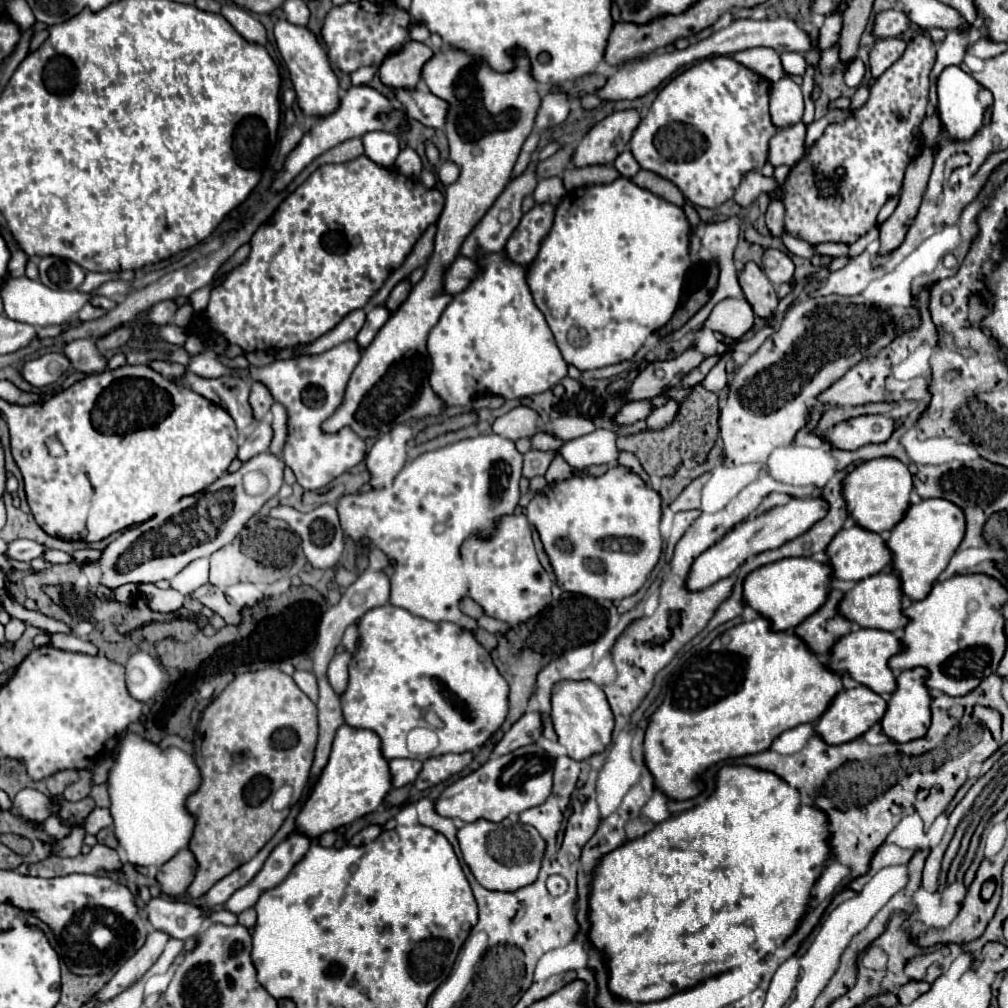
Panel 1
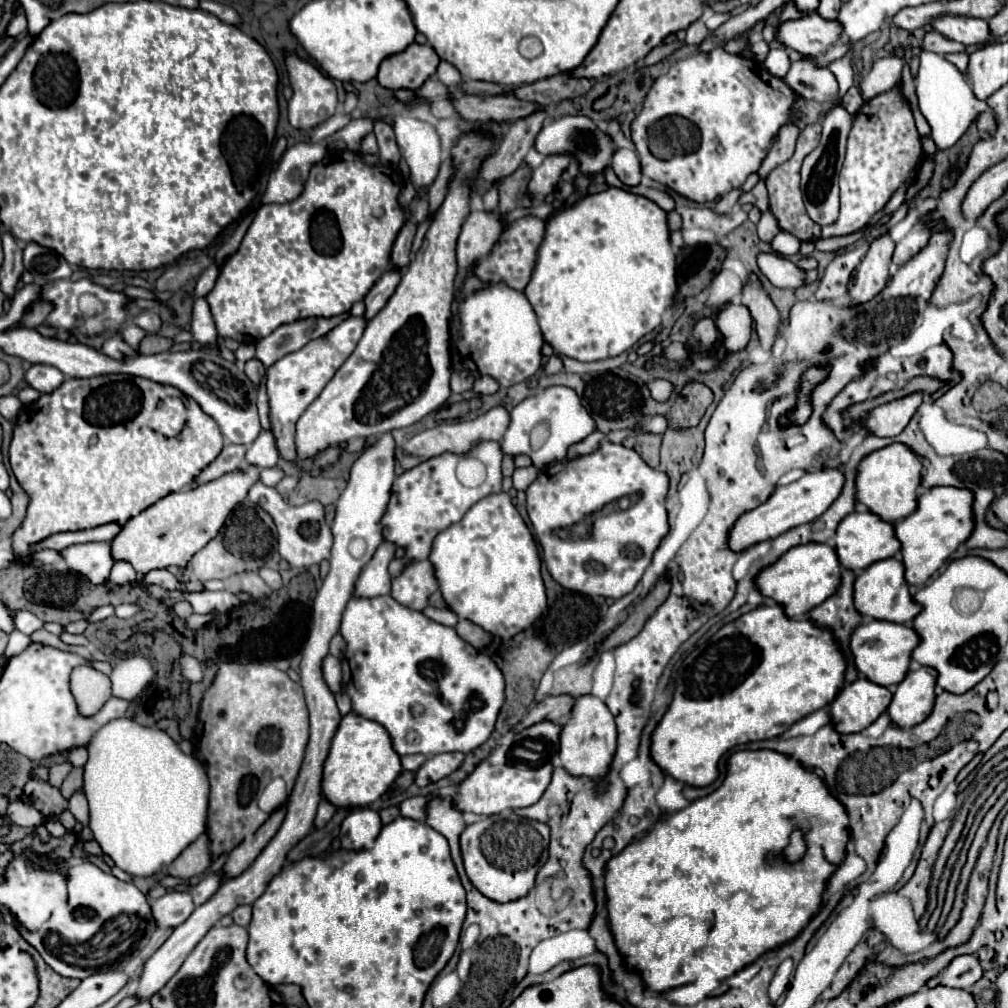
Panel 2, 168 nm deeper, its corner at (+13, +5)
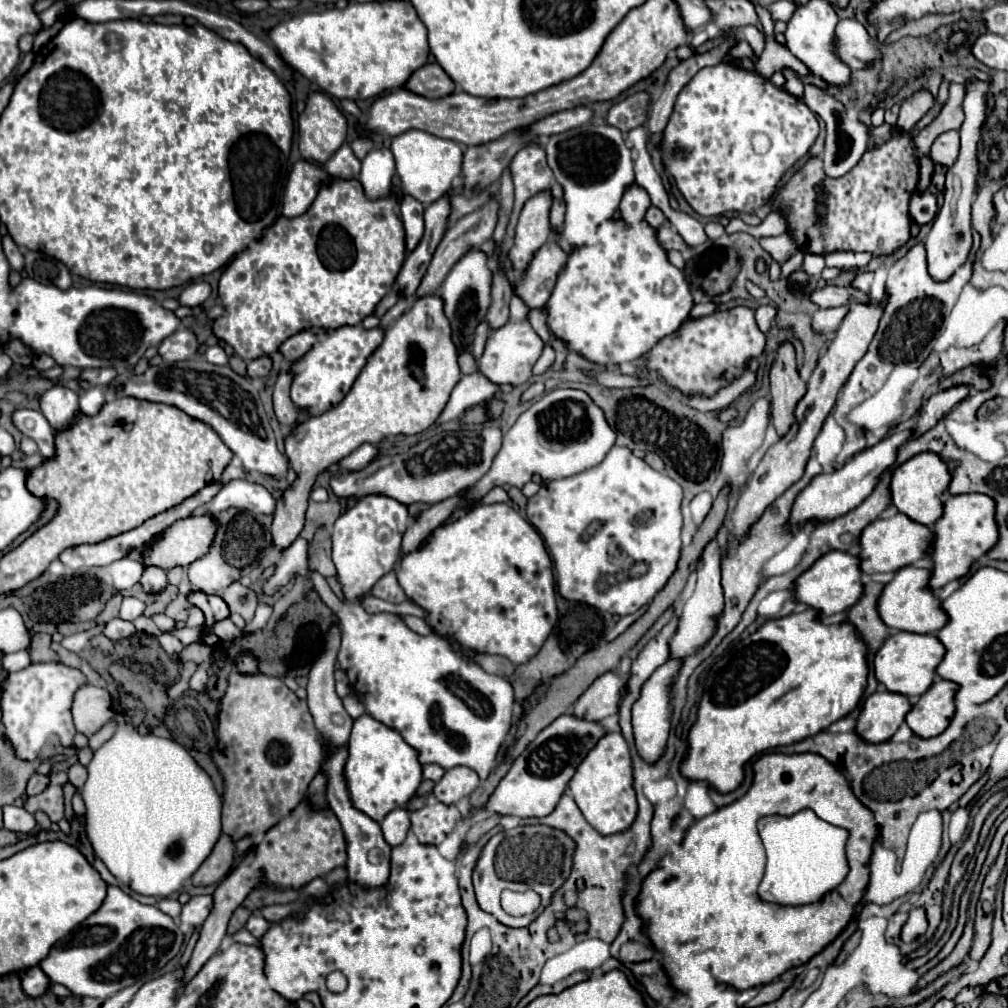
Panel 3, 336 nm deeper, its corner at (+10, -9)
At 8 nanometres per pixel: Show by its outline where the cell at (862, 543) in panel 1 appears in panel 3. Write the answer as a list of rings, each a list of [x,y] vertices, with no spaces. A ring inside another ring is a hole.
[[[896,513],[890,519],[876,519],[874,523],[870,523],[862,531],[860,543],[862,543],[862,553],[860,553],[862,571],[868,573],[868,575],[872,575],[872,573],[890,573],[890,571],[898,571],[906,565],[912,565],[918,559],[932,553],[934,533],[932,533],[930,527],[912,521],[908,515]]]

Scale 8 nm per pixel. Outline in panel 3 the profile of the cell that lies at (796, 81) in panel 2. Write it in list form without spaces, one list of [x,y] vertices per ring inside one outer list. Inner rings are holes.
[[[806,85],[806,87],[804,87],[804,97],[802,97],[802,101],[804,101],[814,113],[818,113],[818,115],[826,121],[824,173],[826,173],[828,177],[842,177],[842,175],[846,175],[846,173],[860,161],[860,157],[866,153],[870,129],[868,129],[864,123],[860,123],[854,113],[848,113],[840,101],[836,101],[834,97],[830,97],[828,93],[824,93],[822,89],[818,89],[818,87],[814,87],[814,85]]]

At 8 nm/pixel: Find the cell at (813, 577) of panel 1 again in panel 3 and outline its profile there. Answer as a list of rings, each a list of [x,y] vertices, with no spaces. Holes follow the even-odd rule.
[[[830,551],[828,555],[824,555],[824,559],[818,559],[804,575],[796,579],[796,601],[818,609],[822,617],[842,613],[860,601],[860,595],[864,593],[860,577],[860,557],[844,551]]]

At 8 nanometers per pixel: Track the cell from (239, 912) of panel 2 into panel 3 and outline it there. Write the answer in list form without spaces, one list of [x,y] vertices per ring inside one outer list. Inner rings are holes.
[[[254,913],[254,915],[248,919],[246,929],[248,929],[254,937],[258,937],[258,939],[260,939],[260,937],[270,929],[270,923],[268,923],[260,913]]]

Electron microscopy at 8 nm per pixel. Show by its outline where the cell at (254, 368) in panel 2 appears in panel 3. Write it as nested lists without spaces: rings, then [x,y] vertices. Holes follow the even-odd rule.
[[[266,355],[258,357],[258,359],[254,359],[254,361],[248,363],[248,377],[252,377],[252,379],[264,377],[264,375],[270,373],[270,369],[272,369],[272,359],[266,357]]]

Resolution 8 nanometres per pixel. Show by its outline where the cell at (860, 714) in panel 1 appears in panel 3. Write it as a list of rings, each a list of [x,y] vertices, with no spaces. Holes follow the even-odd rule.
[[[876,691],[866,699],[858,715],[856,733],[868,743],[884,743],[898,731],[910,709],[912,703],[906,695]]]

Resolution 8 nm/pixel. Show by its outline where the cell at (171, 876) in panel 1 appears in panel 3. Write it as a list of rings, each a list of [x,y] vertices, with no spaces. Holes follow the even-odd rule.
[[[222,835],[218,839],[214,851],[210,853],[210,857],[200,865],[200,869],[192,877],[194,885],[220,883],[234,867],[234,849],[236,849],[234,841],[228,835]]]

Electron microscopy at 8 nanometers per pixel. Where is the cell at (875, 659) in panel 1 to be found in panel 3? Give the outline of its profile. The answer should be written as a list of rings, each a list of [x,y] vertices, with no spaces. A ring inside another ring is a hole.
[[[898,631],[886,639],[886,643],[880,647],[880,651],[874,657],[874,669],[876,679],[886,685],[888,691],[902,693],[908,697],[920,697],[928,691],[936,677],[936,667],[946,655],[946,647],[936,635],[920,635],[920,633],[908,633]]]

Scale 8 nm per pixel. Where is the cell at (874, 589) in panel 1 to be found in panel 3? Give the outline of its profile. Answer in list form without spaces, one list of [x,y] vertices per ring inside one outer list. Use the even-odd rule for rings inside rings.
[[[908,565],[908,567],[902,567],[896,573],[896,577],[884,587],[878,599],[878,613],[890,629],[934,635],[948,623],[948,615],[942,609],[940,597],[930,589],[930,575],[932,575],[930,569],[918,569]]]

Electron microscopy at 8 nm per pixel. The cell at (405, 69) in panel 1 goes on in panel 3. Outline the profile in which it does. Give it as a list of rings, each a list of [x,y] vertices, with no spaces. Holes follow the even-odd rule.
[[[428,63],[418,71],[414,71],[404,87],[428,99],[438,99],[454,91],[454,81],[446,75],[446,71],[438,63]]]

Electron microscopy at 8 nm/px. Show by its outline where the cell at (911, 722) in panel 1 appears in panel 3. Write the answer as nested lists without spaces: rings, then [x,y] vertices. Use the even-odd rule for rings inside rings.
[[[942,677],[934,679],[934,685],[920,697],[920,701],[906,715],[906,723],[918,737],[940,735],[954,717],[954,695],[958,685]]]

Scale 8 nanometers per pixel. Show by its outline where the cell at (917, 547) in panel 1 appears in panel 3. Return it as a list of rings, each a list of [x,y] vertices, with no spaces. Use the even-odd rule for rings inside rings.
[[[984,493],[952,495],[944,503],[944,515],[934,525],[934,569],[930,577],[930,587],[938,589],[954,579],[968,575],[974,561],[988,553],[998,543],[998,523],[996,523],[996,503]]]

